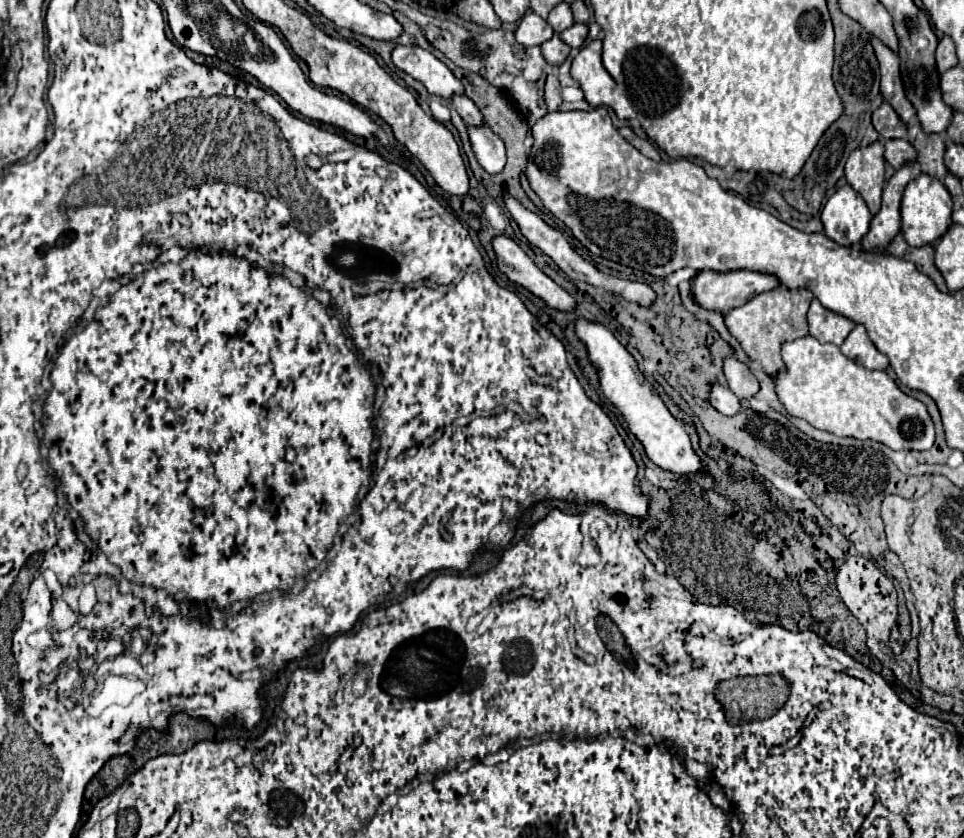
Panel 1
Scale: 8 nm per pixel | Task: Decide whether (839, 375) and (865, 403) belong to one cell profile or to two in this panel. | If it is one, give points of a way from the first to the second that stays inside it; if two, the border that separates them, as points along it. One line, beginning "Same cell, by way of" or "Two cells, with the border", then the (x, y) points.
Same cell, by way of (853, 393)

